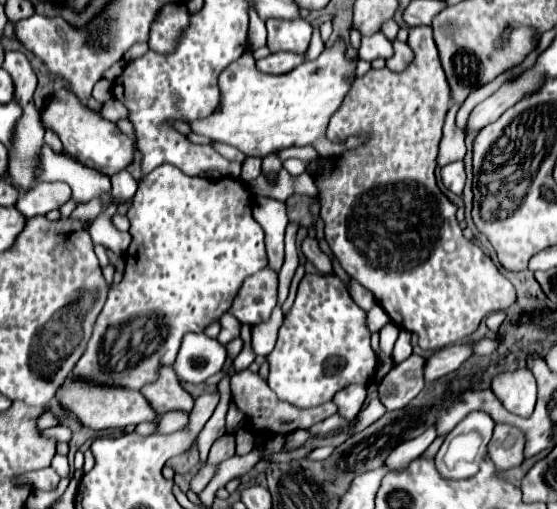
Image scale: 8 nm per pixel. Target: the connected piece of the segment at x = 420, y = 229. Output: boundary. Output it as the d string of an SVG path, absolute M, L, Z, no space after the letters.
M429 25L411 27L409 29L409 45L415 51L415 59L403 73L393 73L393 71L389 71L385 67L385 69L379 69L379 71L377 69L369 69L367 75L363 75L363 79L361 77L355 79L353 89L349 91L349 97L345 97L345 101L341 103L341 109L337 109L337 113L331 117L327 135L329 135L329 141L345 141L351 135L363 135L363 133L369 135L369 139L363 145L359 145L357 149L351 149L349 153L341 153L341 157L335 157L333 167L325 169L321 173L315 173L313 181L315 181L317 189L319 189L321 219L325 223L325 239L327 239L335 259L351 275L351 279L355 279L357 283L361 283L365 289L369 289L375 295L377 303L387 311L389 319L399 329L403 327L405 331L411 331L411 333L415 333L419 337L419 347L421 349L437 351L437 349L443 349L447 345L453 345L455 341L459 341L463 337L469 337L479 327L479 321L487 313L503 311L509 305L513 305L515 289L499 273L495 263L475 243L471 243L469 239L463 237L463 231L461 231L461 227L459 227L459 223L455 219L457 207L439 191L439 187L435 183L435 167L437 167L437 151L439 151L439 141L441 141L441 127L443 127L443 121L445 121L445 113L447 113L447 109L451 105L451 91L449 91L449 85L447 85L445 73L441 69L441 63L439 63L439 55L437 55L437 47L435 47L435 41L433 41L431 27Z

